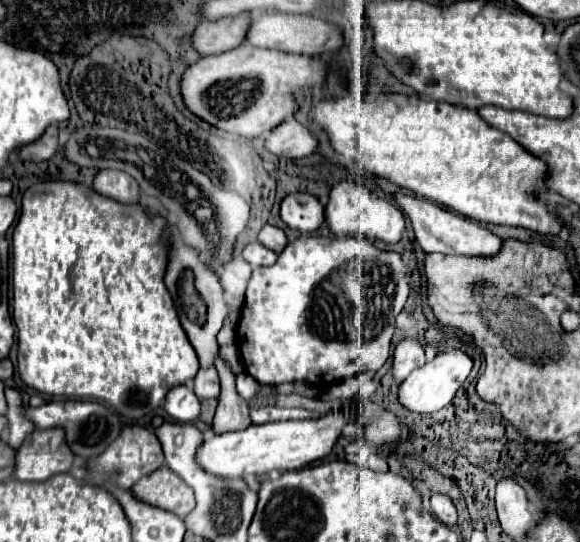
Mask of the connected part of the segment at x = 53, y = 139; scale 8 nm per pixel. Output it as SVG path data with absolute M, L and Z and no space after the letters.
M50 126L42 140L36 140L34 144L30 144L30 148L22 148L20 156L24 160L32 160L32 162L42 162L42 160L50 160L56 152L58 152L60 144L58 144L58 128Z

